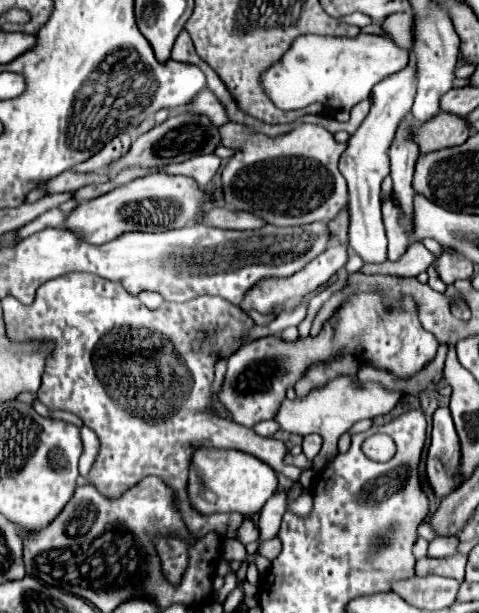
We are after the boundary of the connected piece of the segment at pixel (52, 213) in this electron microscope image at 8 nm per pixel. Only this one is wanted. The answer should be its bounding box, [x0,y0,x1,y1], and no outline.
[17,208,67,238]

